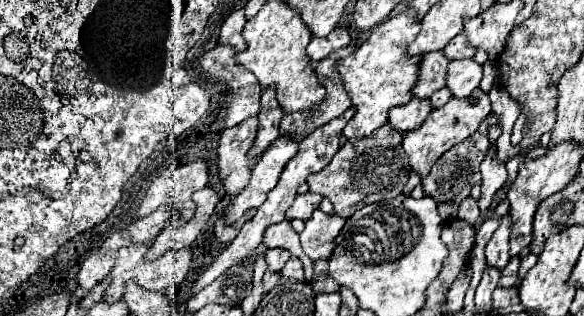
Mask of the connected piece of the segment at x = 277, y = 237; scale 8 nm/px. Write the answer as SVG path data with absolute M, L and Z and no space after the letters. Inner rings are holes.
M289 220L269 226L269 228L265 230L263 244L265 244L267 248L285 248L285 250L289 250L293 256L301 258L301 262L305 264L305 280L311 282L313 262L311 262L311 258L303 252L301 244L299 244L299 234L291 228L291 222L289 222Z

